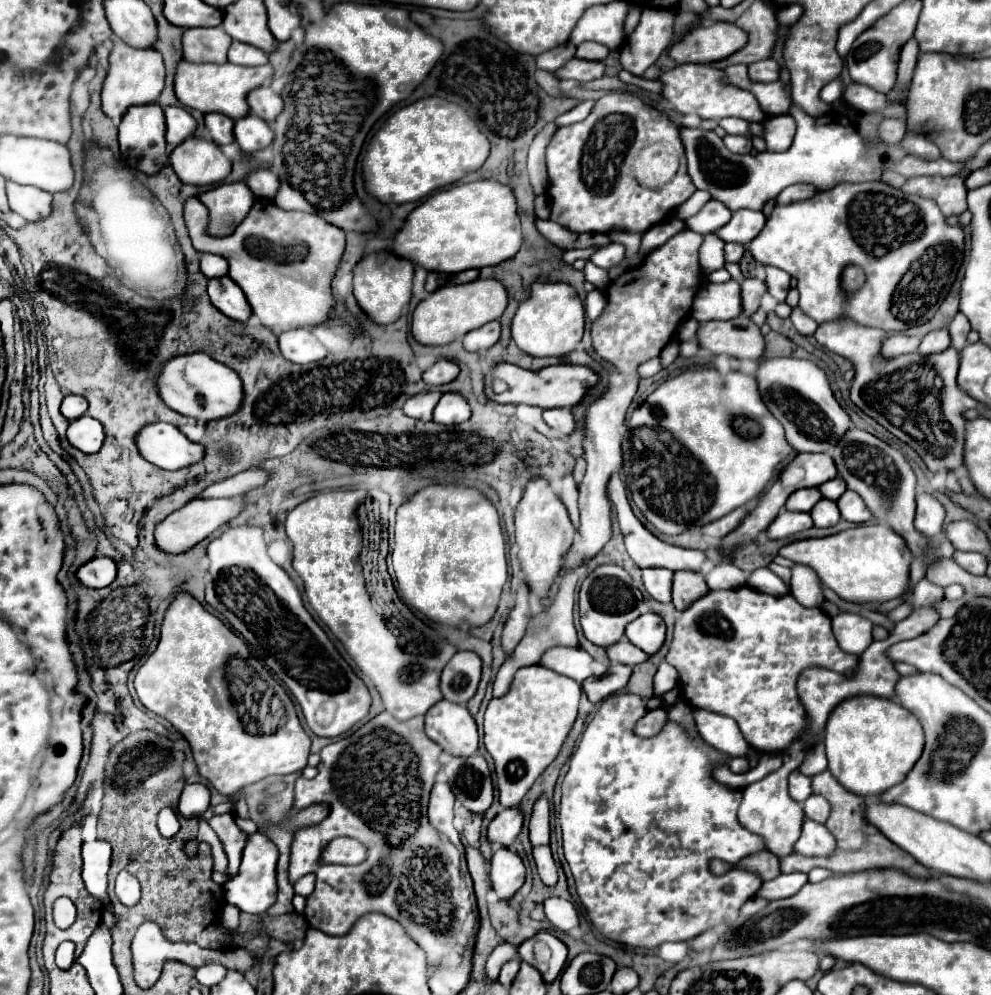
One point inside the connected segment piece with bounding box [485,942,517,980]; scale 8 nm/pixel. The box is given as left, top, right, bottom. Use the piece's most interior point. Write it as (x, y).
(504, 952)

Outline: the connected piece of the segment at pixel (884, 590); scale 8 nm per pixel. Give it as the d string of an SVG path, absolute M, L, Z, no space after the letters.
M885 524L859 526L825 538L799 540L781 548L779 554L793 562L809 564L819 574L823 584L847 602L881 604L903 596L909 600L907 594L913 555L903 538Z

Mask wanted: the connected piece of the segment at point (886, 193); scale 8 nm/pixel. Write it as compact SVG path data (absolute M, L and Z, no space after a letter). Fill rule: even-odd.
M863 182L839 184L833 190L817 192L807 200L775 206L763 230L751 240L749 252L755 260L781 268L797 278L797 290L801 294L799 308L819 324L849 316L863 326L903 332L921 326L935 316L963 262L963 244L963 228L947 226L935 200L903 194L883 182ZM847 264L861 266L867 276L865 286L851 298L845 298L839 288L839 278Z

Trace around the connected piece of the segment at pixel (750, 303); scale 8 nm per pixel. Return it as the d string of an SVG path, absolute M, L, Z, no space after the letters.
M745 278L741 282L741 294L743 294L743 314L751 316L761 302L761 296L767 292L765 280L759 278Z

